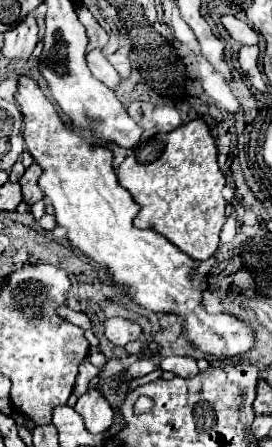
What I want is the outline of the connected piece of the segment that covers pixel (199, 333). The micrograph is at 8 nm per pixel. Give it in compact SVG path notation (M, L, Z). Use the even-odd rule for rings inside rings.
M23 79L23 83L19 83L17 105L23 113L27 151L43 169L39 187L55 207L57 223L67 229L71 245L93 257L99 265L105 265L115 285L125 289L141 307L155 313L169 311L181 315L185 335L203 353L215 357L245 355L253 347L251 325L233 315L209 315L203 309L203 291L191 281L197 261L183 255L157 231L137 229L133 225L139 205L131 193L117 183L117 175L111 165L111 151L67 129L53 103L31 79Z

